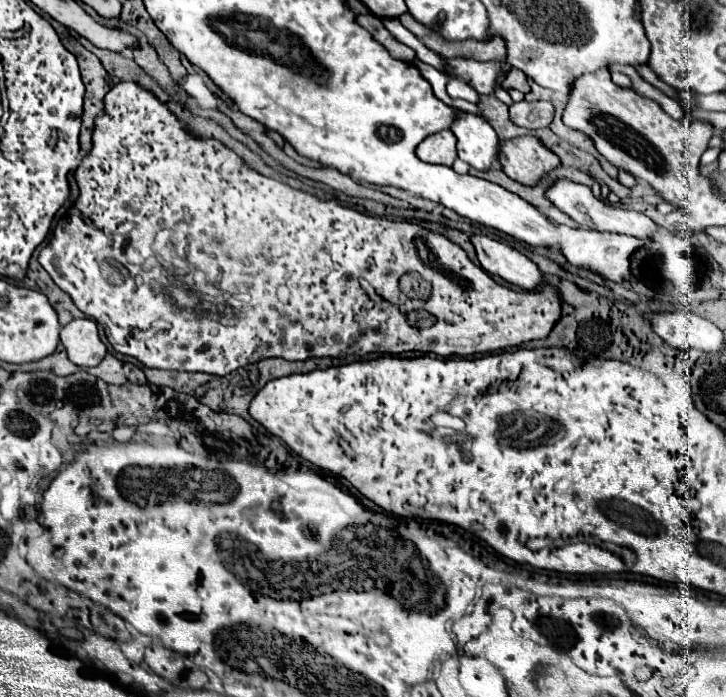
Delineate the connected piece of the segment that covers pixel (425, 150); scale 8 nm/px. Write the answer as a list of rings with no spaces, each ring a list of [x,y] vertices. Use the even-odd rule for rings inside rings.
[[[448,129],[432,133],[416,147],[416,155],[426,163],[452,165],[456,159],[456,135]]]

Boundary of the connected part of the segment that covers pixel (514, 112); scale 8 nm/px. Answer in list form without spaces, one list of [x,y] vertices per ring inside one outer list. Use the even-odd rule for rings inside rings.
[[[544,101],[512,103],[510,105],[510,119],[514,125],[526,127],[526,129],[548,127],[550,121],[554,119],[554,107],[552,107],[552,103],[544,103]]]

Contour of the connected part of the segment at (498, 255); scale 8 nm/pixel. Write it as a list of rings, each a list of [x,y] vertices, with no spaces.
[[[474,235],[470,239],[476,247],[482,269],[490,275],[496,275],[524,291],[536,291],[544,285],[544,273],[538,269],[538,265],[514,247],[494,241],[486,235]]]

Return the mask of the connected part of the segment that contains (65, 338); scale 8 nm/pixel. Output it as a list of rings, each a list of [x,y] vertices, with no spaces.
[[[74,319],[62,329],[62,345],[78,367],[96,367],[108,355],[92,319]]]

